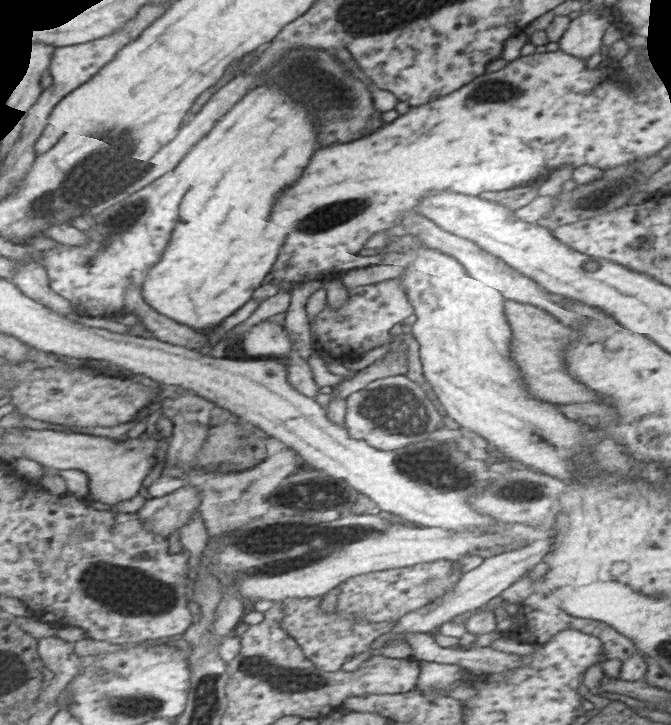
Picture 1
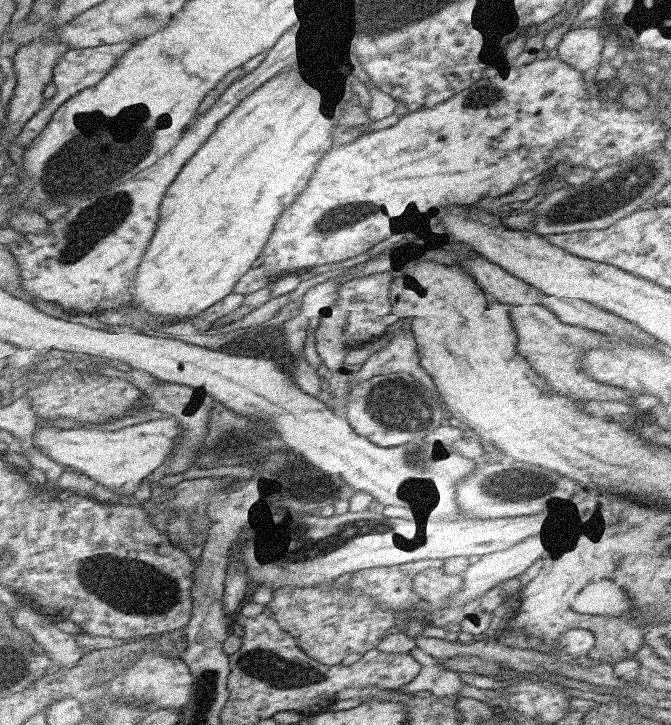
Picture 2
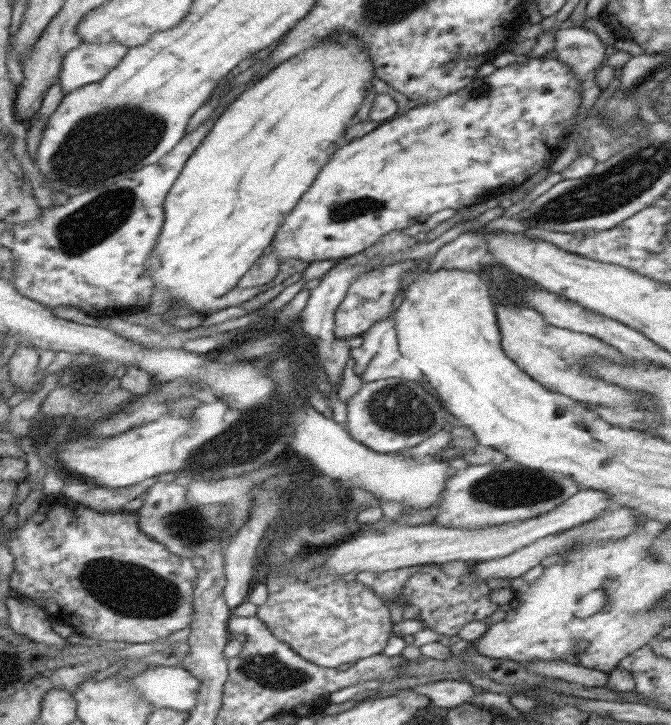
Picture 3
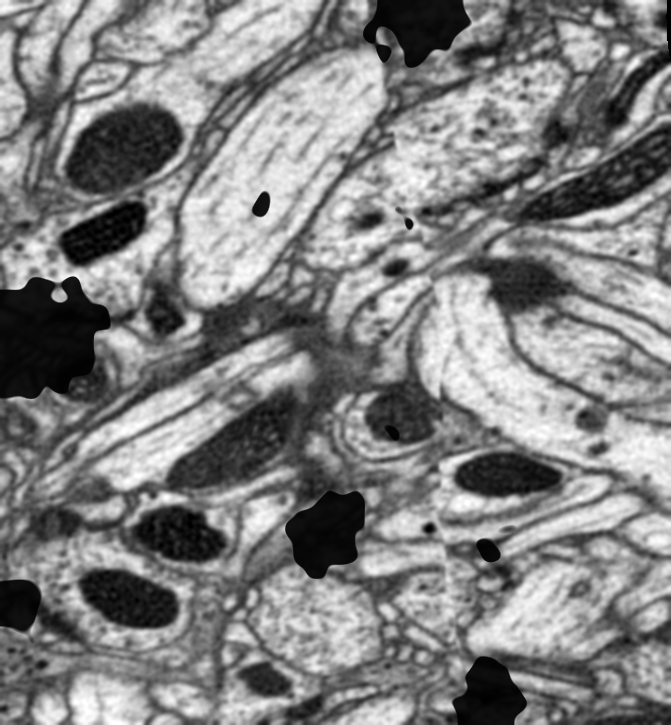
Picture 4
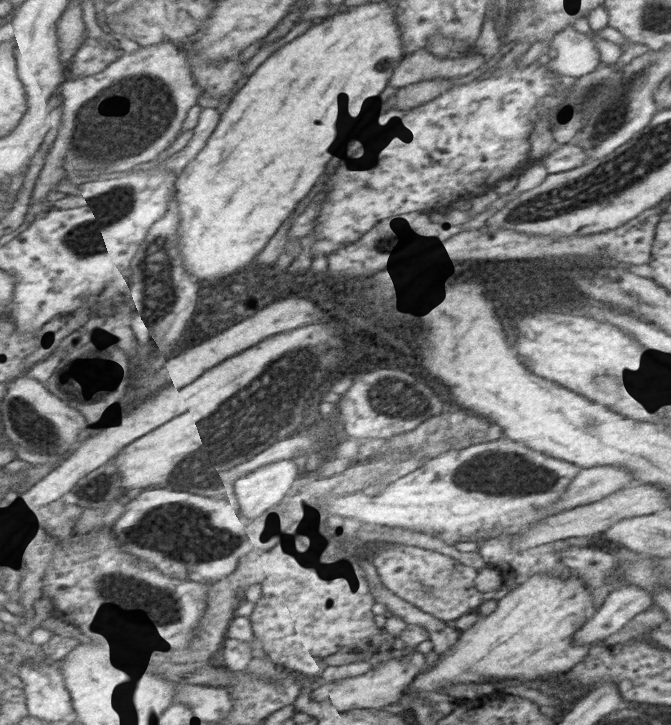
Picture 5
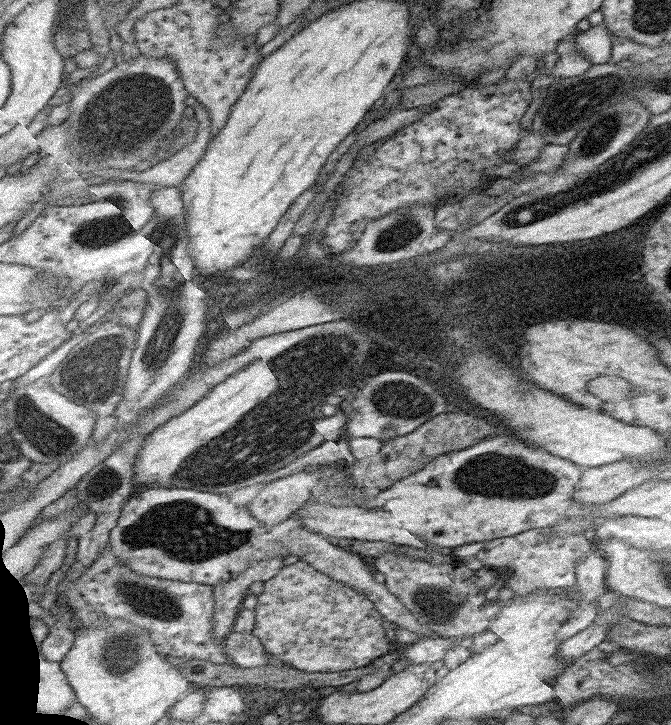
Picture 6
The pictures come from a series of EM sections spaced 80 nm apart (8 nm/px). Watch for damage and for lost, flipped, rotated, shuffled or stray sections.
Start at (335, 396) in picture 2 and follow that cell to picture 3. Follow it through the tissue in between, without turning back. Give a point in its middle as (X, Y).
(318, 321)

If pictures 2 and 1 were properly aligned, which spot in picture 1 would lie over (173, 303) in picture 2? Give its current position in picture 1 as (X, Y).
(196, 306)

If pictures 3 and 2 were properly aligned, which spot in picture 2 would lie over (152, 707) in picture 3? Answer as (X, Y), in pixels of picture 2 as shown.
(155, 703)

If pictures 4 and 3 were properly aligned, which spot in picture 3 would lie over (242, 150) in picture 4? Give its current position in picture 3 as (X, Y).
(232, 136)

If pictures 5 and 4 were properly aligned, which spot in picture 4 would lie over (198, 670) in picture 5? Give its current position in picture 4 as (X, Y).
(195, 671)

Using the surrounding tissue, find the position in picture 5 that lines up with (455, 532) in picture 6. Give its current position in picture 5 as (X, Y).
(458, 530)

